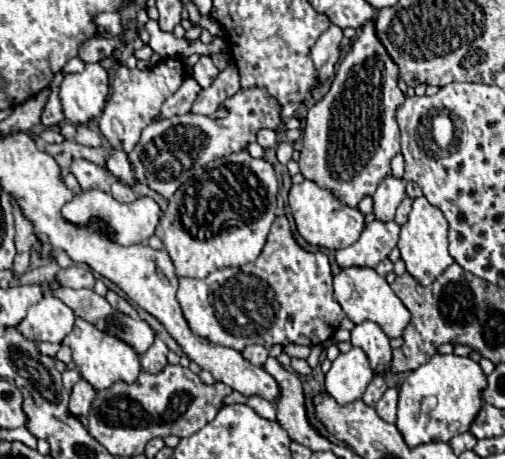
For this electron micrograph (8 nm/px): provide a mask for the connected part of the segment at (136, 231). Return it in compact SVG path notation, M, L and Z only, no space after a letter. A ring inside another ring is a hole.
M88 190L88 192L82 192L78 196L74 196L72 202L68 202L64 208L62 208L62 214L68 222L74 222L74 224L80 224L80 226L86 226L92 218L98 218L102 224L108 226L108 234L112 238L116 238L118 244L122 246L130 246L130 244L138 244L138 242L144 242L148 240L158 222L160 222L160 206L148 198L148 196L142 196L142 198L136 198L134 202L130 204L122 204L118 200L114 200L110 194L102 192L102 190Z

